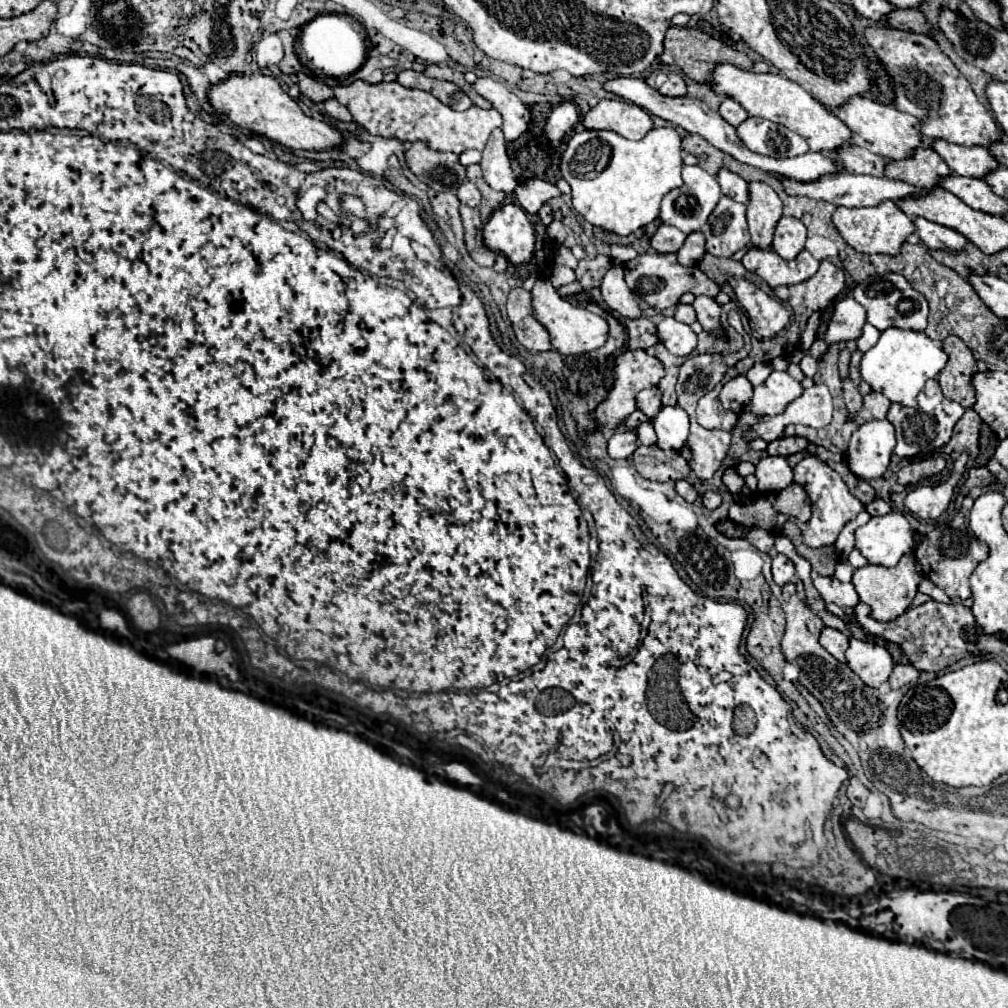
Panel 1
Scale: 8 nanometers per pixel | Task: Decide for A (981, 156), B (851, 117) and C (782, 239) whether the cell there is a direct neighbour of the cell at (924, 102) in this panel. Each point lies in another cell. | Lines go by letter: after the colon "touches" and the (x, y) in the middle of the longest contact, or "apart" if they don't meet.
A: touches (961, 144)
B: touches (910, 114)
C: apart

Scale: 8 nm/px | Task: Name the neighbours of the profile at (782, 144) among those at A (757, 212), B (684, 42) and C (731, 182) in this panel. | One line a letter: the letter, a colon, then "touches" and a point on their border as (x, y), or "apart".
A: apart
B: apart
C: apart

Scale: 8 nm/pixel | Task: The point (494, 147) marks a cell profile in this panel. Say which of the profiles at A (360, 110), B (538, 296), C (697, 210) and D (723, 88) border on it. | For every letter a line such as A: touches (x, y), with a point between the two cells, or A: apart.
A: touches (489, 137)
B: apart
C: apart
D: apart

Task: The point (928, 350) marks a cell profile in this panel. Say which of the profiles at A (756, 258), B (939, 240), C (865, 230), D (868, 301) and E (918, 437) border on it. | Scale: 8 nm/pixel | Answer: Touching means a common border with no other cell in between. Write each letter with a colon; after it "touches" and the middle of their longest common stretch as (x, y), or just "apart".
A: apart
B: apart
C: apart
D: touches (902, 328)
E: touches (916, 398)

